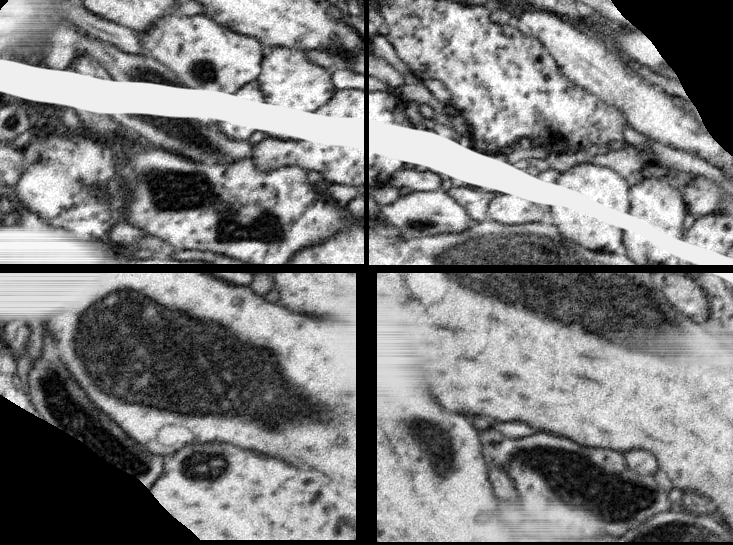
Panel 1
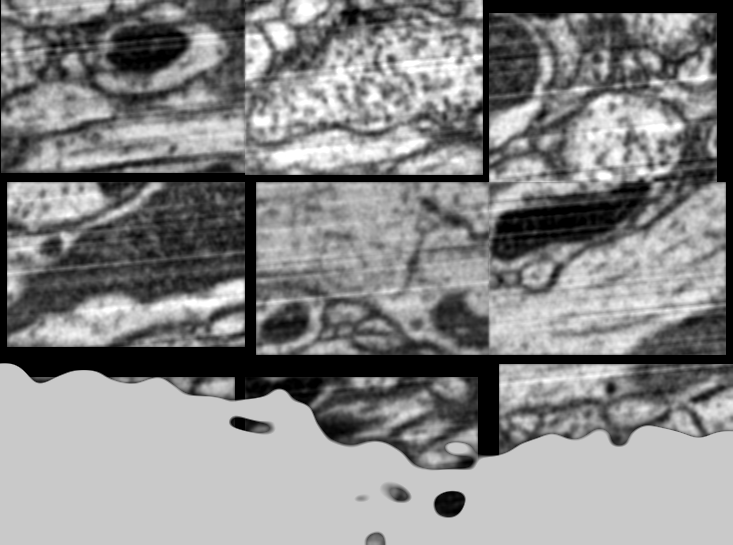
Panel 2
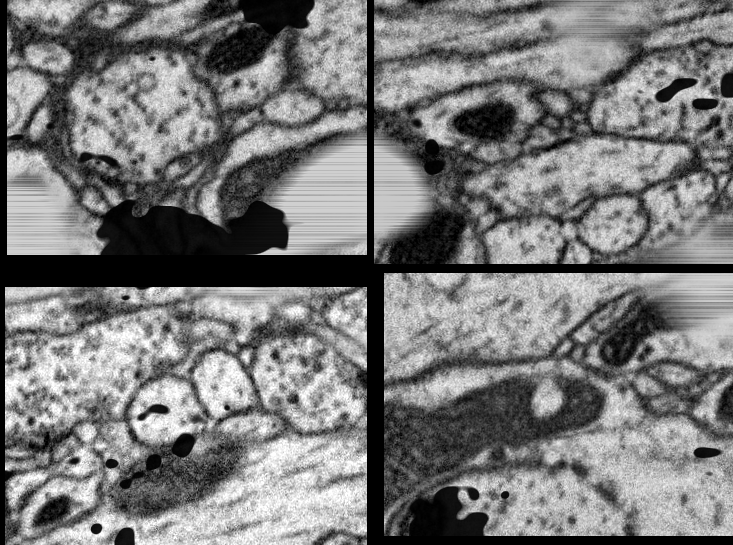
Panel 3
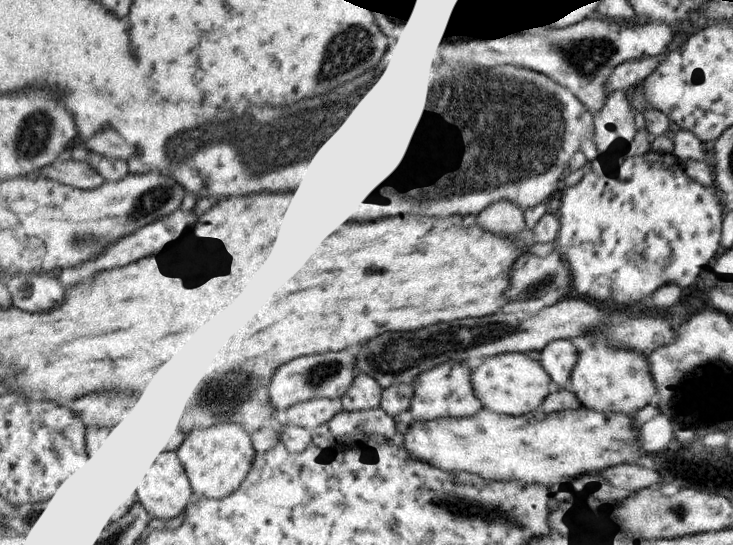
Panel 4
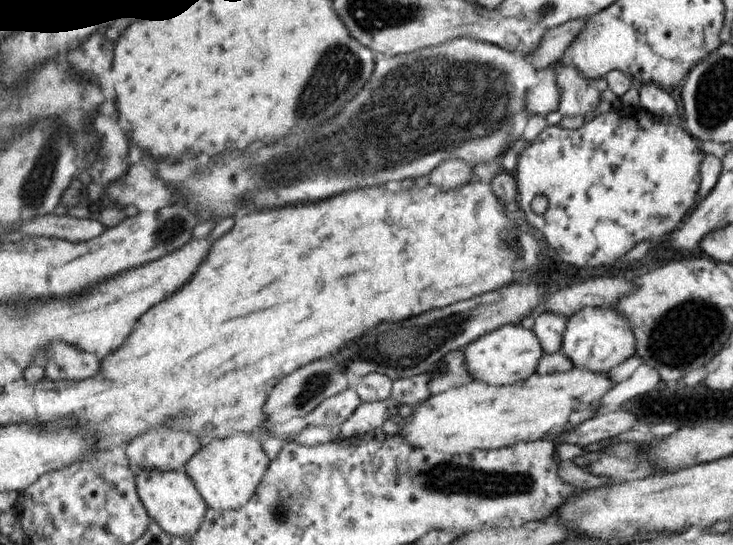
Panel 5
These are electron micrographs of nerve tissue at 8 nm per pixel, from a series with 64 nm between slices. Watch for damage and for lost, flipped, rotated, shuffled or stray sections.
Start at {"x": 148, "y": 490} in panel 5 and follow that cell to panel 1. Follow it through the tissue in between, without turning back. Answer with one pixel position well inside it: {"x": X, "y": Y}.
{"x": 654, "y": 219}

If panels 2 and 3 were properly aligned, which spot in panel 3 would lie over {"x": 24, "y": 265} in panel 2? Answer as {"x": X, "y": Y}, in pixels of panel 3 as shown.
{"x": 516, "y": 437}

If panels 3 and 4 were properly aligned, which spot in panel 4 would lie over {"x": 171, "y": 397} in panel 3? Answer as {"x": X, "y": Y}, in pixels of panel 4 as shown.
{"x": 212, "y": 479}

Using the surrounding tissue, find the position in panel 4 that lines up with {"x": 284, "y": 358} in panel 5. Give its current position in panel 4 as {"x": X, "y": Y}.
{"x": 279, "y": 346}

